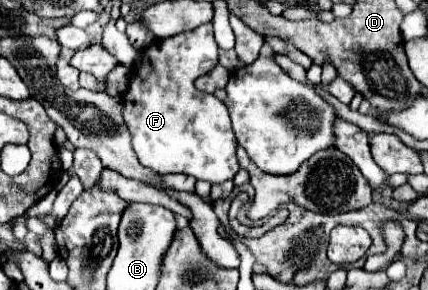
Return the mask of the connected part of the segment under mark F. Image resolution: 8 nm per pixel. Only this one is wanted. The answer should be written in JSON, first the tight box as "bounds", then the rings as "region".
{"bounds":[123,24,239,184],"region":[[[211,24],[153,42],[143,50],[139,66],[131,72],[129,88],[123,96],[123,120],[127,122],[133,148],[143,166],[159,174],[189,174],[211,184],[233,180],[239,162],[235,158],[237,140],[231,132],[227,106],[213,94],[199,92],[193,84],[217,64],[217,44]]]}

